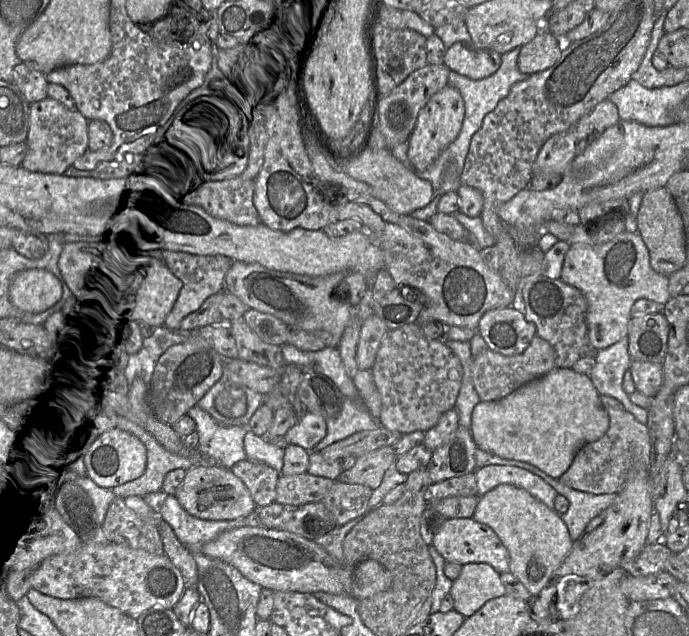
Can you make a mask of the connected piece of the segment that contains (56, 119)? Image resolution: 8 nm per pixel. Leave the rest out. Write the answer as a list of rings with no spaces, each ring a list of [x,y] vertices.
[[[52,98],[30,104],[27,153],[21,167],[32,172],[65,175],[89,150],[88,127],[89,121],[78,110],[70,110]]]

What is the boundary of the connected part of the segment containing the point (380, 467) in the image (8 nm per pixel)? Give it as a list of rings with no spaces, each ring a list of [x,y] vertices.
[[[391,446],[381,447],[359,458],[350,469],[343,471],[338,481],[345,484],[360,484],[374,490],[382,482],[383,476],[397,455]]]

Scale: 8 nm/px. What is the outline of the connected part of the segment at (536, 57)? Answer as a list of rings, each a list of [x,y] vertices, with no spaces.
[[[543,24],[535,38],[521,47],[518,68],[526,75],[542,72],[553,66],[561,53],[557,37],[545,29]]]

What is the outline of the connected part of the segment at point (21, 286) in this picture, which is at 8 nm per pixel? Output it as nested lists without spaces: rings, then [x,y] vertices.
[[[26,269],[12,279],[9,298],[16,308],[24,312],[52,312],[64,300],[63,283],[48,270]]]

